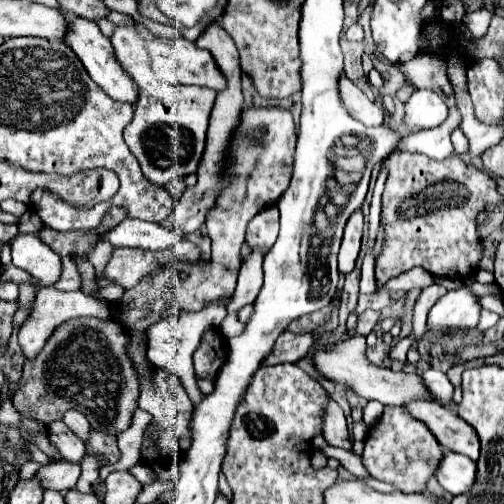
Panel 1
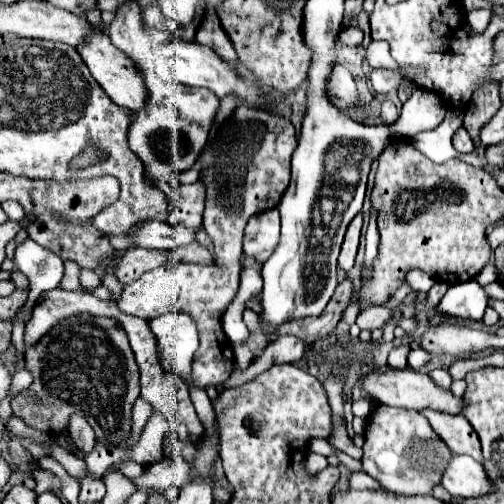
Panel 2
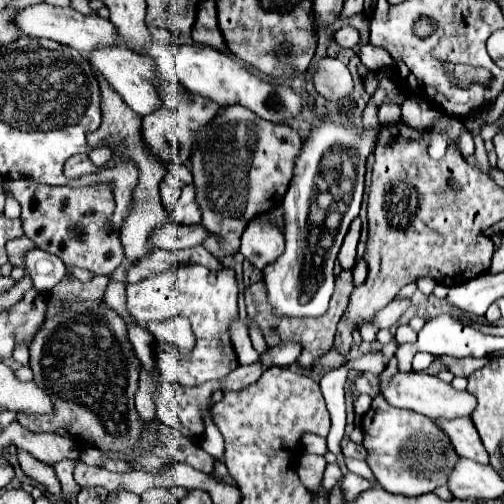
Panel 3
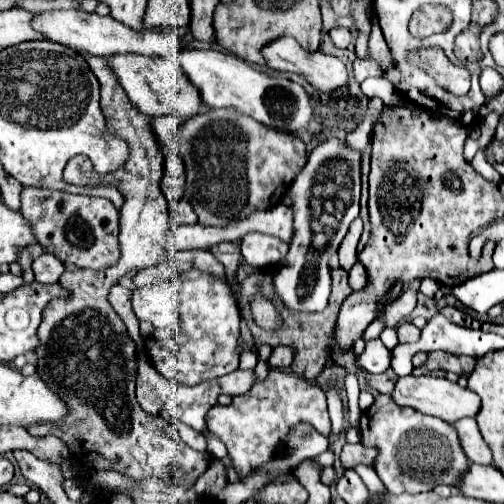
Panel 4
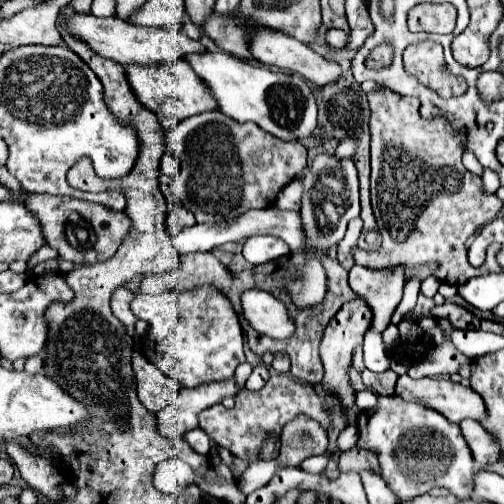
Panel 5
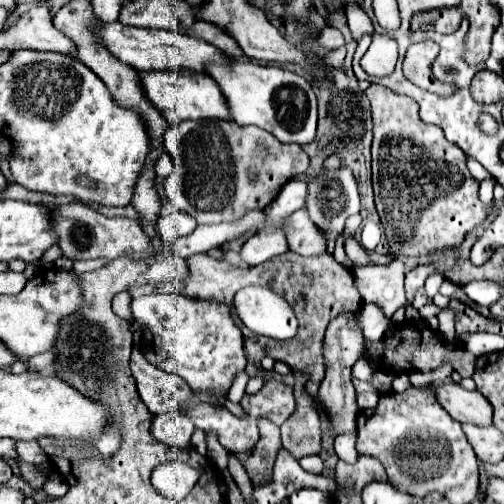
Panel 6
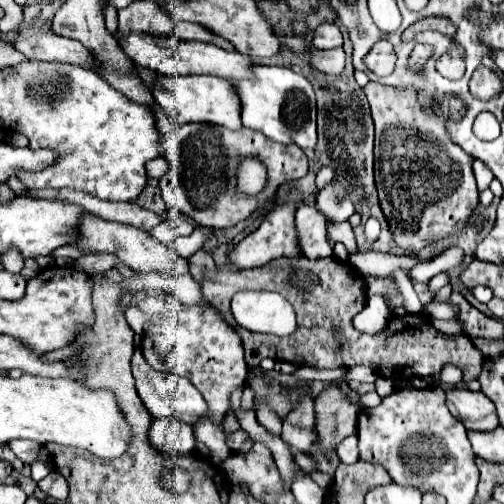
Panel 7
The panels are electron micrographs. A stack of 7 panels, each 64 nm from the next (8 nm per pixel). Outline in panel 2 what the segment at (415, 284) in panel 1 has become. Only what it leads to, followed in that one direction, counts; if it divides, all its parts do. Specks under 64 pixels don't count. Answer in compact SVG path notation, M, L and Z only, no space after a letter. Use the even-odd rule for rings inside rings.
M410 270L404 278L404 284L408 284L414 292L428 292L434 282L436 280L432 276L428 276L424 270Z

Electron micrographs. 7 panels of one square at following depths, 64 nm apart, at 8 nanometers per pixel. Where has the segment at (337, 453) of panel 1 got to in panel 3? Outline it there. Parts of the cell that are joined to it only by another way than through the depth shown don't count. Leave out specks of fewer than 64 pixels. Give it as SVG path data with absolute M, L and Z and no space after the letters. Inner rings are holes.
M312 434L304 436L304 440L302 440L302 448L304 448L304 452L310 452L310 454L320 454L320 456L324 456L324 454L328 452L328 450L326 450L326 438L312 436Z

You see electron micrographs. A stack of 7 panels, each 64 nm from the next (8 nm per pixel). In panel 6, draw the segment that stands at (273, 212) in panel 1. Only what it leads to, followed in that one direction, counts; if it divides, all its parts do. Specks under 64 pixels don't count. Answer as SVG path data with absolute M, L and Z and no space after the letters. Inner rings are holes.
M268 226L264 228L264 232L256 232L246 240L240 250L240 256L248 266L258 266L284 252L288 252L284 232L280 232L280 226Z

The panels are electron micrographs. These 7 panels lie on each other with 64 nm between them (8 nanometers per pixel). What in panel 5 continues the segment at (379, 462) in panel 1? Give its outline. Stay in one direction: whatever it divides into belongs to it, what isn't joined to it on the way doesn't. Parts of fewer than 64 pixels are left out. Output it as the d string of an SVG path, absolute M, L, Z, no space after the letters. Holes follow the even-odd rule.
M378 396L376 408L358 416L358 446L374 450L380 462L380 476L398 498L412 498L436 486L448 488L454 496L470 498L474 460L466 448L458 424L420 404L404 404L398 396Z

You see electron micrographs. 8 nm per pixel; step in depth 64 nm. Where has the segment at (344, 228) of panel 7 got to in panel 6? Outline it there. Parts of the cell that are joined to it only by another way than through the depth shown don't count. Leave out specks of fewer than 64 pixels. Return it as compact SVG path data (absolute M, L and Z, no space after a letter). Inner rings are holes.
M347 238L345 240L345 250L346 254L352 258L352 262L360 262L360 264L368 264L368 252L366 250L362 250L360 246L358 246L358 242L355 238Z

